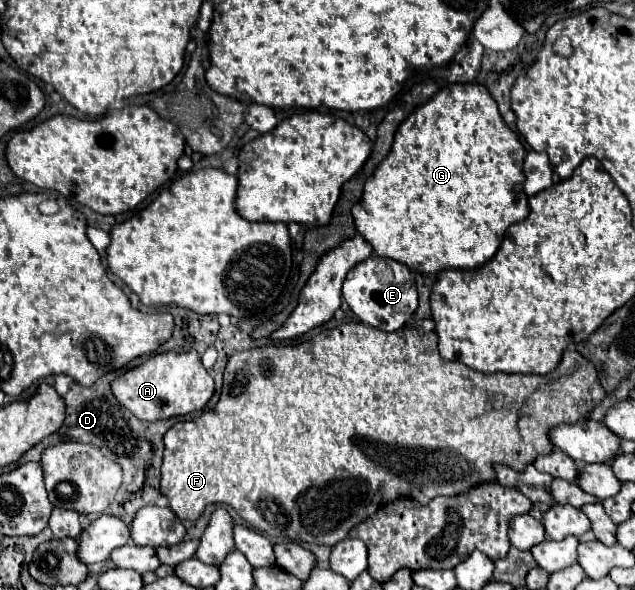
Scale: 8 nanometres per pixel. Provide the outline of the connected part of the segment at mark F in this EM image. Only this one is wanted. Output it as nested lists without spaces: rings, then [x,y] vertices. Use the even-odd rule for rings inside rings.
[[[408,319],[404,327],[398,331],[386,333],[364,323],[346,323],[334,329],[322,331],[314,335],[310,341],[302,341],[298,345],[284,347],[254,347],[246,351],[236,351],[224,369],[222,393],[212,411],[206,411],[194,419],[180,421],[172,429],[164,433],[164,457],[160,469],[160,493],[168,499],[168,507],[174,511],[178,519],[198,519],[206,505],[226,503],[230,505],[244,521],[248,521],[258,531],[270,537],[286,537],[290,541],[304,541],[316,545],[336,545],[338,541],[348,537],[348,531],[374,515],[380,503],[376,501],[378,491],[384,483],[392,481],[396,495],[410,497],[416,501],[430,501],[436,495],[458,495],[482,481],[496,481],[494,463],[506,463],[512,469],[524,469],[524,465],[532,463],[538,453],[550,453],[552,443],[548,433],[552,427],[560,423],[576,423],[588,417],[588,411],[598,405],[606,397],[606,391],[598,383],[598,375],[594,365],[586,361],[574,347],[566,347],[562,353],[562,361],[548,375],[508,375],[508,373],[480,373],[468,369],[462,363],[444,361],[438,355],[438,339],[434,333],[432,319]],[[268,363],[272,363],[272,373],[268,375]]]

